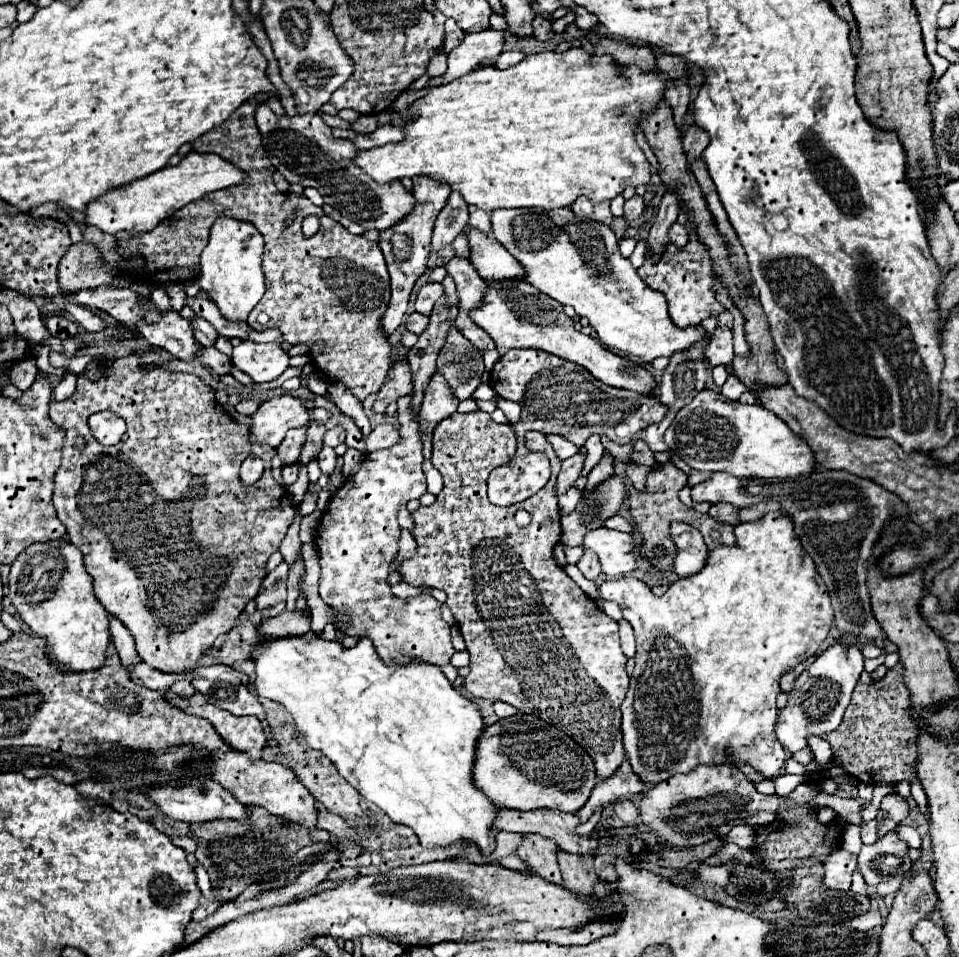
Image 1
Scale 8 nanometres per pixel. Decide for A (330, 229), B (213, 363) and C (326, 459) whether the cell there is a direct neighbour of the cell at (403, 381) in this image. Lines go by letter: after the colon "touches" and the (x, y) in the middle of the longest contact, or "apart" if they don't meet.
A: touches (385, 376)
B: apart
C: apart

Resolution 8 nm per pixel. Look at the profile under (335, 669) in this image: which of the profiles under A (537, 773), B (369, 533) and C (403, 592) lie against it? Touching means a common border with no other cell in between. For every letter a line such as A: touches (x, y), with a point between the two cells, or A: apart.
A: touches (472, 774)
B: touches (395, 664)
C: apart

